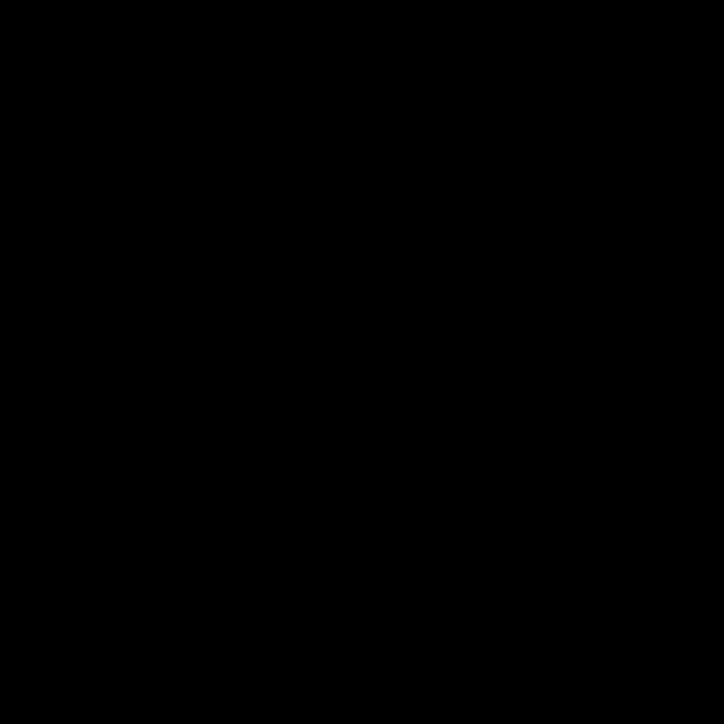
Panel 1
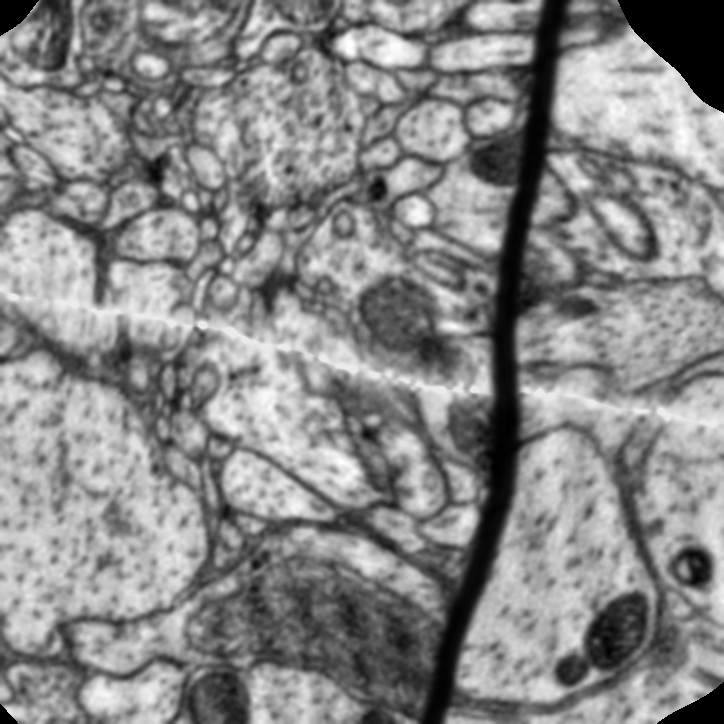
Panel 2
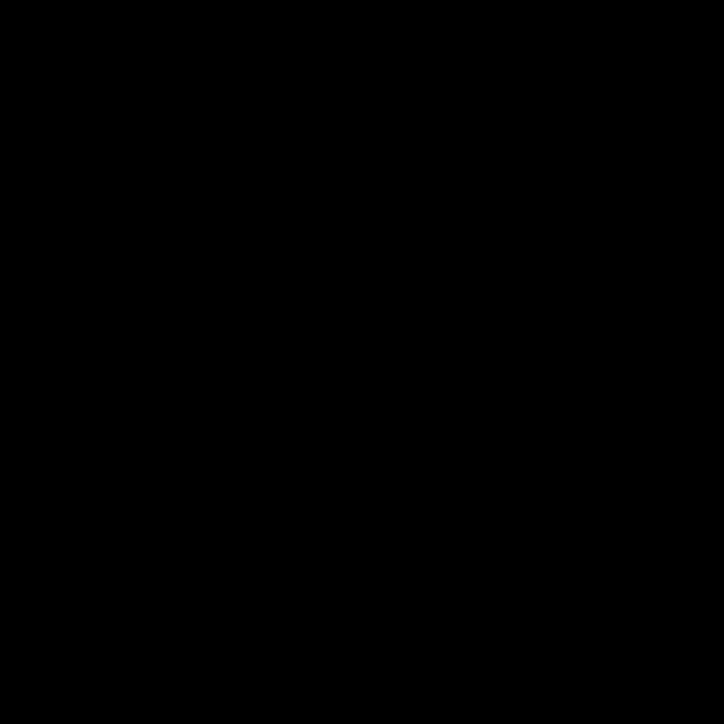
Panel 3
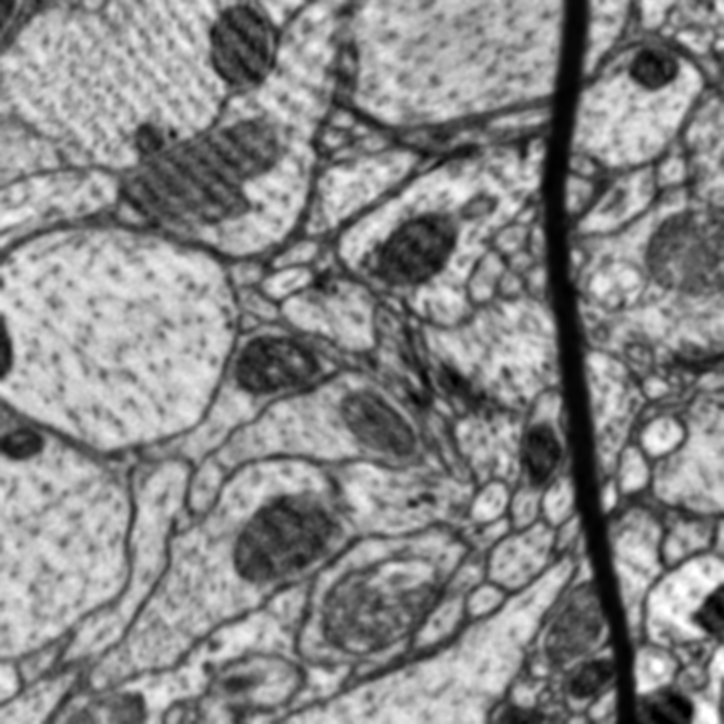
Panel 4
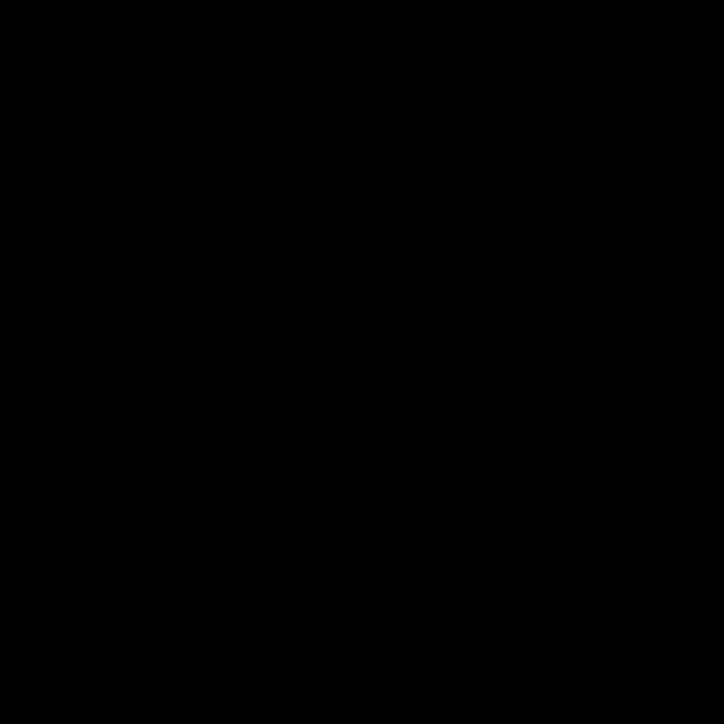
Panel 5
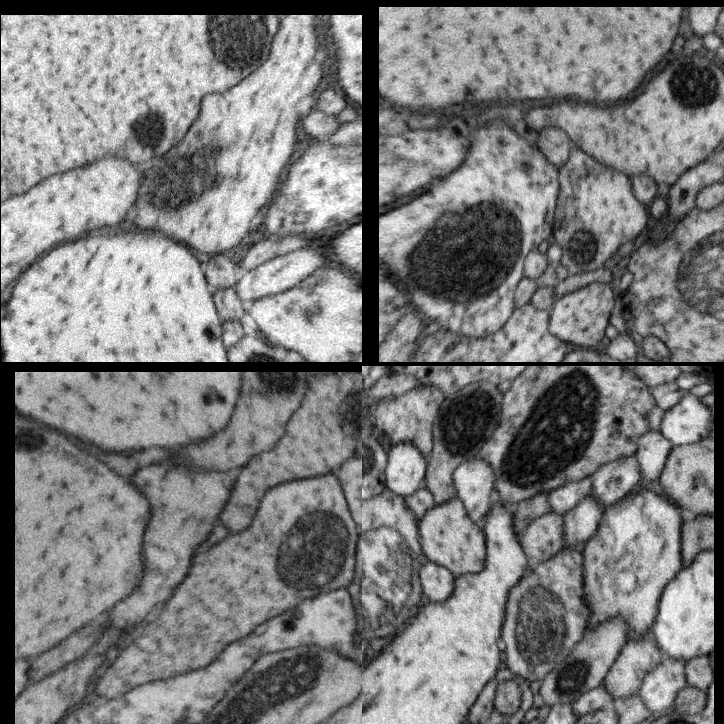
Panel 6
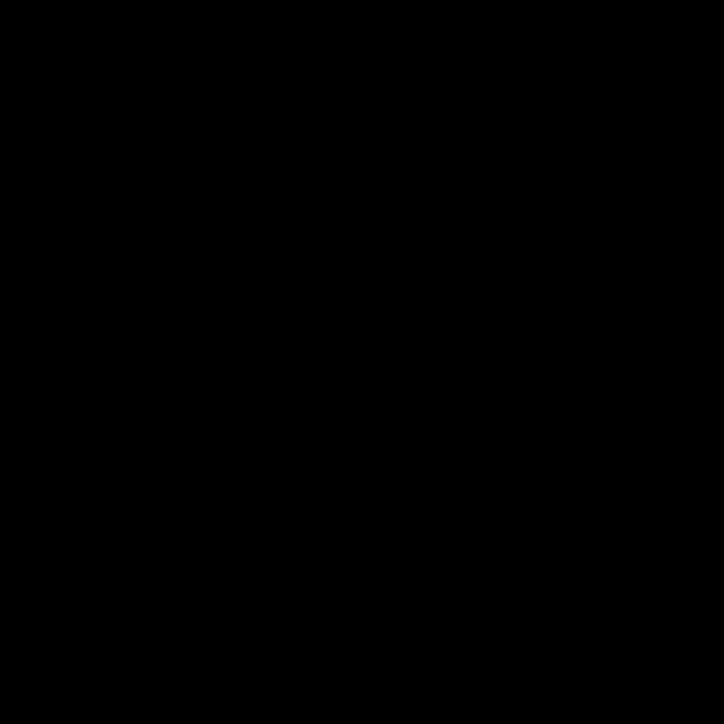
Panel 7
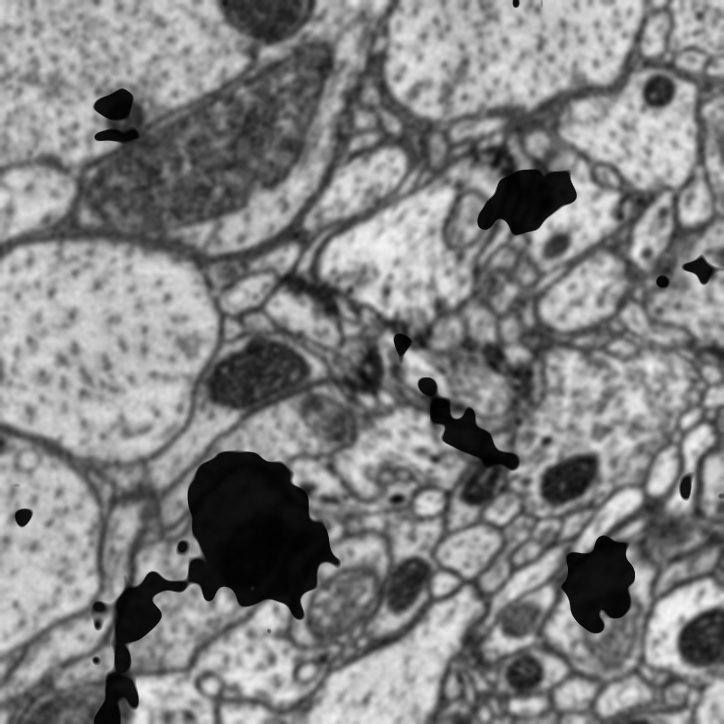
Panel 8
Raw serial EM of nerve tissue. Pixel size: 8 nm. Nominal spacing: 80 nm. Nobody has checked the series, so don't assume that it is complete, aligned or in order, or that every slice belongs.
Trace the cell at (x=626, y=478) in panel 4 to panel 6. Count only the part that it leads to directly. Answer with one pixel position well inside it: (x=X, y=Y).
(x=653, y=450)

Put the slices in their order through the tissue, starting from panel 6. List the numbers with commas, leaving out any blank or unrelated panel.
6, 4, 8, 2

